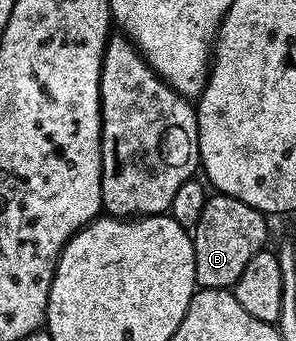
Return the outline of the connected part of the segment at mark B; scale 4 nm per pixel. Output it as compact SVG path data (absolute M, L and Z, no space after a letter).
M210 194L203 205L203 217L199 217L197 226L191 231L193 248L195 249L195 277L198 288L233 288L235 281L239 281L240 275L243 274L247 261L251 261L251 257L255 257L255 253L259 253L266 246L265 238L269 235L269 227L265 222L267 222L266 216L251 205L247 205L230 195Z

